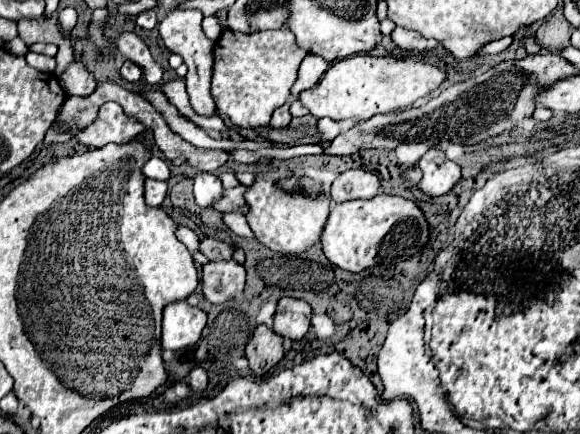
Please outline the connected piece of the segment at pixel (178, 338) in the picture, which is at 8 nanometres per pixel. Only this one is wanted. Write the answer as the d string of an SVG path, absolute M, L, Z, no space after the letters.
M187 301L169 303L163 311L161 347L179 351L195 345L205 329L205 323L207 315L199 307L191 307Z

